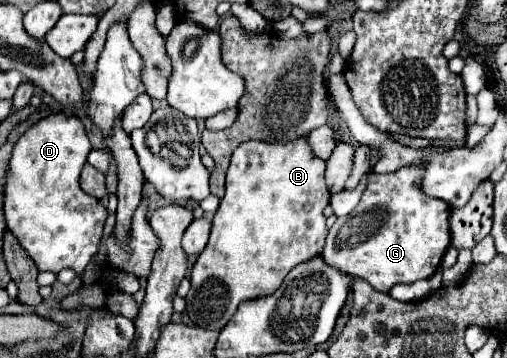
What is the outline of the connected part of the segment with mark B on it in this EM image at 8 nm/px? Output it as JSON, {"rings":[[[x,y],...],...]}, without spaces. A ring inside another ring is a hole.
{"rings":[[[307,137],[287,143],[245,141],[233,151],[227,171],[227,191],[213,217],[209,243],[193,265],[191,289],[185,297],[187,315],[195,325],[221,331],[241,301],[273,293],[297,263],[321,253],[327,237],[323,209],[329,205],[323,173],[325,161],[311,151]]]}

